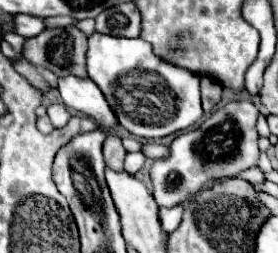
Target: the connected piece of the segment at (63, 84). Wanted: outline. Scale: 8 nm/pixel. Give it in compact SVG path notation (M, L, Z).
M74 75L62 77L58 81L58 91L66 107L94 119L100 127L116 127L118 117L106 103L102 91L92 79L78 79Z

